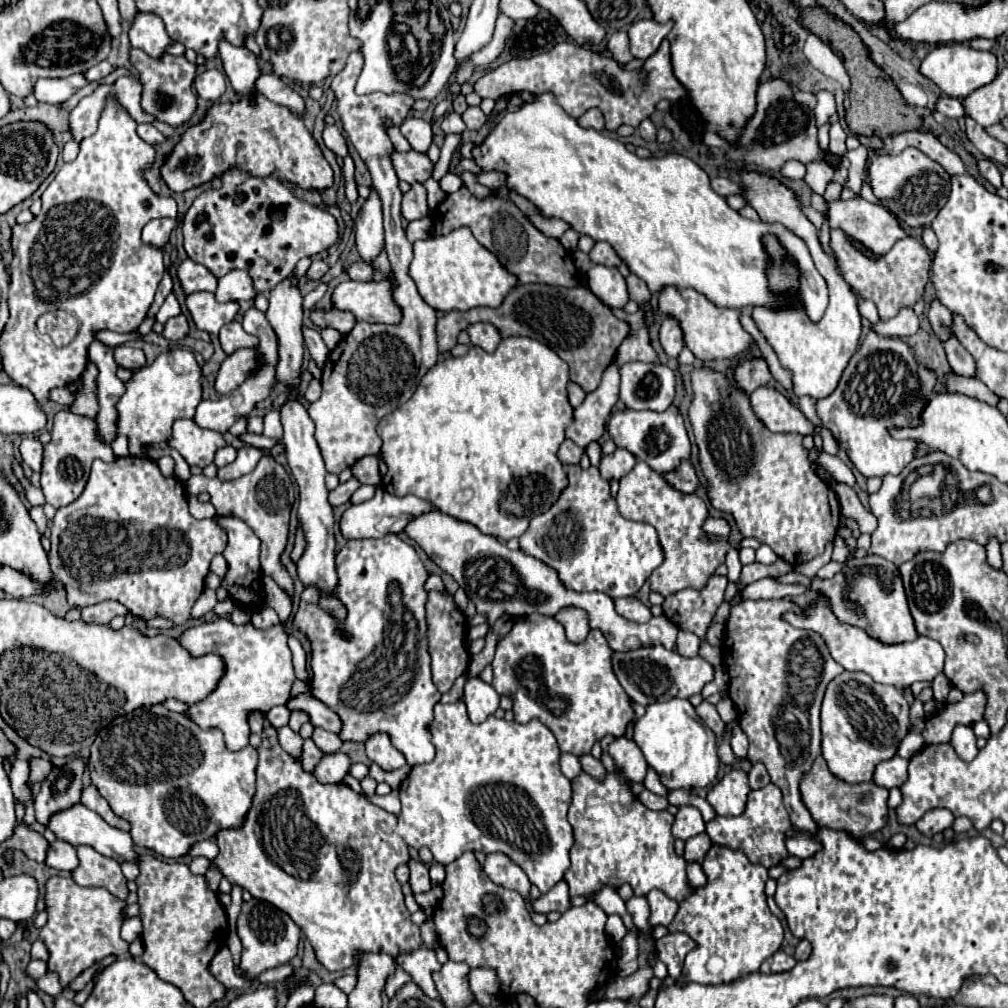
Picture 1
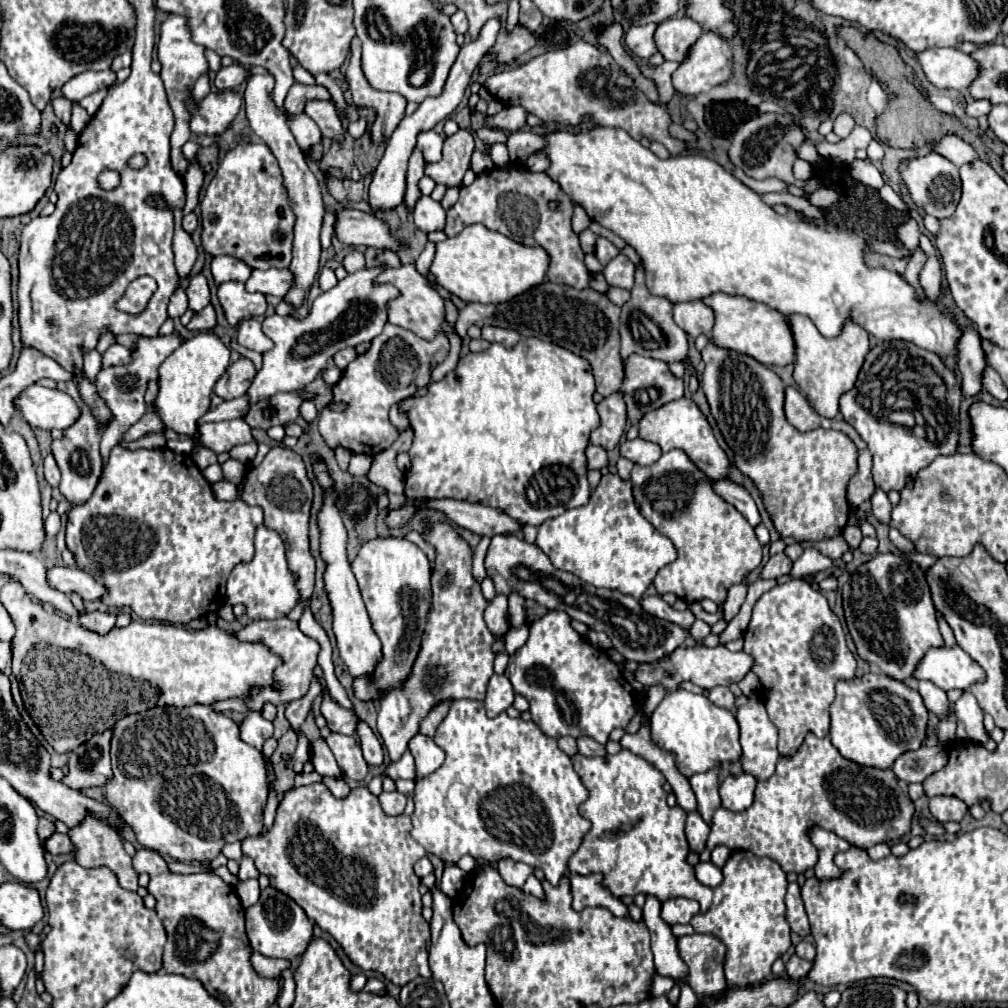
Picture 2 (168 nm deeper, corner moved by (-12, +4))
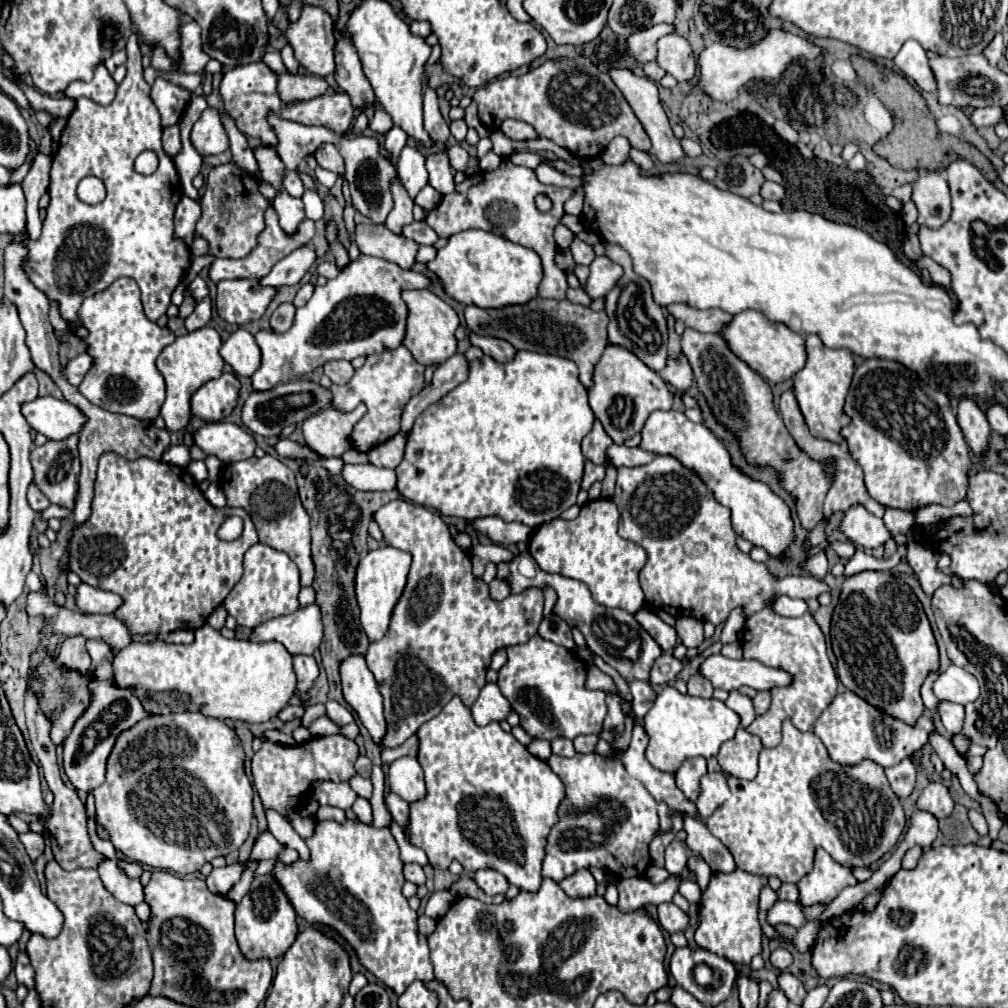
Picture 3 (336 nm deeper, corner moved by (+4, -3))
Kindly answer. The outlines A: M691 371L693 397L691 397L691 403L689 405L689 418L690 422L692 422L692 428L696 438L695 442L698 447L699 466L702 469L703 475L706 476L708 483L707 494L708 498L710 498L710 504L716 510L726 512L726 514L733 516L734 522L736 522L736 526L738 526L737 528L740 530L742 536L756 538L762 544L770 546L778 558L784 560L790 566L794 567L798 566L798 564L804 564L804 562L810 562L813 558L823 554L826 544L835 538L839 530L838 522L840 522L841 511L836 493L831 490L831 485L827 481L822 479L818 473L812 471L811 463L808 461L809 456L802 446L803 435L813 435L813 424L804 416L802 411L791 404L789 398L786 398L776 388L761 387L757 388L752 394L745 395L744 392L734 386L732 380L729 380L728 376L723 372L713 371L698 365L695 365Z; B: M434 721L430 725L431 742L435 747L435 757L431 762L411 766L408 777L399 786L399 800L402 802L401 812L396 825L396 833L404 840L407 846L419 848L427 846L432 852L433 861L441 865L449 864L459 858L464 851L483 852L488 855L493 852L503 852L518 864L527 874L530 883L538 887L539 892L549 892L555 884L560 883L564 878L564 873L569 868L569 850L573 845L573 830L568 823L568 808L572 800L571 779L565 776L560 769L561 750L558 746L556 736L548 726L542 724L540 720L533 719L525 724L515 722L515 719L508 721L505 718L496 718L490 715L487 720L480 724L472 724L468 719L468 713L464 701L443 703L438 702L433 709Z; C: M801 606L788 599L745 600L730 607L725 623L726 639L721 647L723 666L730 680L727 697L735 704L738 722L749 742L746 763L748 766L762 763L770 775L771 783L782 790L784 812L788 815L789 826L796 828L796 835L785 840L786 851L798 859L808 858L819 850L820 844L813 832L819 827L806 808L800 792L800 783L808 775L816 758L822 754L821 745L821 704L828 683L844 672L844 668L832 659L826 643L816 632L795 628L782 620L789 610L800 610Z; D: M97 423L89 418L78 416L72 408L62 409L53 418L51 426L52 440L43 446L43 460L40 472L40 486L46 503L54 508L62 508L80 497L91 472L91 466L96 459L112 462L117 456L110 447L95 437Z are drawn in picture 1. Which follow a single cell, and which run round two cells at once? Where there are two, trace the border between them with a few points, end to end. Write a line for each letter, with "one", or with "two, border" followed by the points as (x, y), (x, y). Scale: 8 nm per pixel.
A: two, border (749, 395), (750, 410), (766, 427), (775, 432), (795, 432), (802, 435)
B: one
C: one
D: one

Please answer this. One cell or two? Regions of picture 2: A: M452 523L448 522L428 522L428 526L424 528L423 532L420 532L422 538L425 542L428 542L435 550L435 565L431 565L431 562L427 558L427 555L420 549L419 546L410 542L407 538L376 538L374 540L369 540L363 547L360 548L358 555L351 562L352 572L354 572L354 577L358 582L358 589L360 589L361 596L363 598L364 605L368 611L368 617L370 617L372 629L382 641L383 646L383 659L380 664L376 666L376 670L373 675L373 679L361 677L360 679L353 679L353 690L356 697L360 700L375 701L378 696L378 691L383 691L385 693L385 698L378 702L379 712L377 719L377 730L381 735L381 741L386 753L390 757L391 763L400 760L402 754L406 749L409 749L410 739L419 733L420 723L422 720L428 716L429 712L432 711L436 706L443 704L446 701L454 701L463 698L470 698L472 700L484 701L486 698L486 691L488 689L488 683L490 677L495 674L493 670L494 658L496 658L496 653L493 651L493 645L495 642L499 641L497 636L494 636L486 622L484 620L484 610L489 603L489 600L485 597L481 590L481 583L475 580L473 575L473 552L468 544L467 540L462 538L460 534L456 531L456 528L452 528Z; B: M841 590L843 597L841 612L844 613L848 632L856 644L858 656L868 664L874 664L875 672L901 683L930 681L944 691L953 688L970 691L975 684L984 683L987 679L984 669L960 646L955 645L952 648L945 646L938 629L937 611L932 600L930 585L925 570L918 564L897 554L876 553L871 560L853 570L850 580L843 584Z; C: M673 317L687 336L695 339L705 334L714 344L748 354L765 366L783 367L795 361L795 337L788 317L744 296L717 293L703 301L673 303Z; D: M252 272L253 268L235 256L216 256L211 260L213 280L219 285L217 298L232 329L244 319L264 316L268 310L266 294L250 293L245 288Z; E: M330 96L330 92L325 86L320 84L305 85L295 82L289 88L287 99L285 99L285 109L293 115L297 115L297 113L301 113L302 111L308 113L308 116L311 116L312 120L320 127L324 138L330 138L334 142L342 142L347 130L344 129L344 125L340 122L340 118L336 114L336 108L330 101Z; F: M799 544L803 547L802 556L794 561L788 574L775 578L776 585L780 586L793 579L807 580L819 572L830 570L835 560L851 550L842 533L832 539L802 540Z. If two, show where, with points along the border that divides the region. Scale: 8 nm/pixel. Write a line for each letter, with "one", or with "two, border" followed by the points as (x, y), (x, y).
A: two, border (432, 566), (430, 569), (430, 606), (425, 617), (419, 650), (408, 674), (385, 693)
B: two, border (944, 646), (932, 647), (923, 656), (913, 672), (914, 681)
C: two, border (702, 301), (714, 313), (714, 323), (710, 337)
D: two, border (244, 283), (241, 280), (230, 279), (218, 284)
E: two, border (329, 101), (312, 99), (304, 106), (304, 110)
F: two, border (803, 550), (809, 546), (816, 547), (834, 562)

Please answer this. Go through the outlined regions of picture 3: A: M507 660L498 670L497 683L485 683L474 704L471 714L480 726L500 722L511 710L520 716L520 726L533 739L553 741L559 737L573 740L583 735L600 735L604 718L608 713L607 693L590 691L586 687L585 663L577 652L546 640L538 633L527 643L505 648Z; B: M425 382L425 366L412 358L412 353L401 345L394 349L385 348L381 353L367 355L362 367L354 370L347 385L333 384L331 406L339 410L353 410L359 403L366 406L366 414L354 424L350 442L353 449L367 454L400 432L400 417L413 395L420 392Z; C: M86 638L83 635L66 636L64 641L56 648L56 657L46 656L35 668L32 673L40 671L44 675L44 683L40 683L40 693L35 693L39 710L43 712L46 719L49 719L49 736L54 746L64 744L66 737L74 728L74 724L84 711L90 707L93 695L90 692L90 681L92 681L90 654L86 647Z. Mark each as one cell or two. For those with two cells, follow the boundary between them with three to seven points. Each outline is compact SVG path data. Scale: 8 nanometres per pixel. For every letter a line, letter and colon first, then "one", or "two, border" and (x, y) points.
A: two, border (497, 683), (499, 691), (512, 709)
B: one
C: two, border (56, 657), (63, 666), (70, 669), (78, 670), (81, 673), (89, 671)

